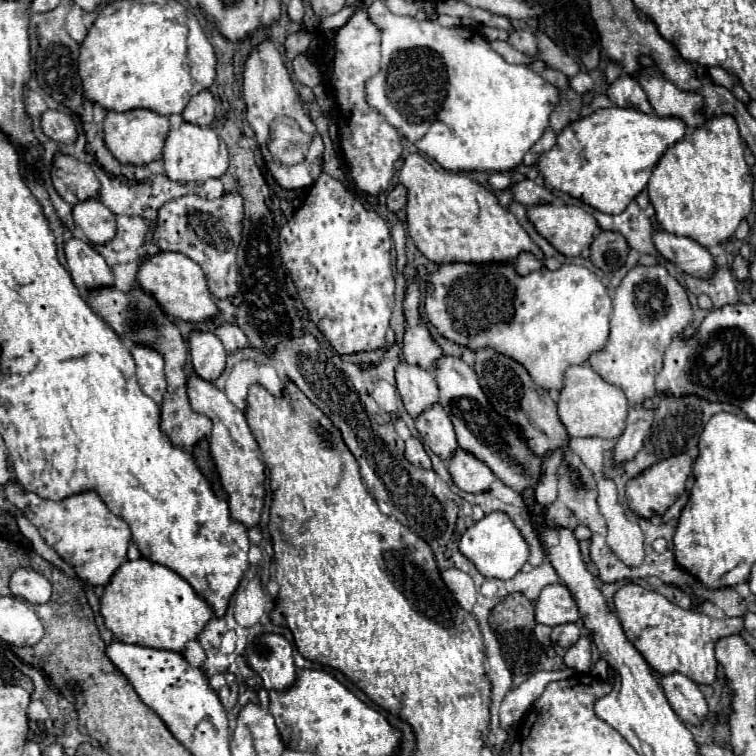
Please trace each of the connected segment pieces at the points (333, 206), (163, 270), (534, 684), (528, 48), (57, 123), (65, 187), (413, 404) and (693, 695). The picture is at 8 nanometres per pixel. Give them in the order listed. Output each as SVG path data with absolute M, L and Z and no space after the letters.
M321 173L321 177L311 187L303 207L291 217L287 225L283 225L279 251L309 313L309 319L319 325L319 331L337 353L351 355L387 347L385 335L395 307L395 279L389 255L389 227L375 211L367 211L363 203L343 187L343 183L329 177L327 173Z
M159 253L159 255L147 257L143 265L139 265L135 283L141 285L147 293L151 293L157 299L157 303L175 319L197 325L197 323L215 319L219 313L219 307L207 287L203 269L181 253Z
M565 668L564 670L551 671L539 671L535 675L531 675L525 683L521 683L519 687L511 689L509 695L505 695L503 703L501 703L501 713L499 713L499 719L501 719L501 725L505 729L517 725L523 715L527 713L527 709L541 697L541 693L545 691L545 687L551 683L551 681L557 681L557 679L567 679L569 677L575 677L578 672L573 668Z
M511 29L507 43L509 43L511 47L515 47L517 51L527 53L527 55L533 55L533 53L537 51L535 35L533 35L531 31L527 33L527 29Z
M47 109L45 115L41 115L41 129L47 137L51 137L57 143L73 143L77 139L73 119L59 111Z
M59 155L53 169L51 169L51 181L57 189L57 193L69 203L77 205L89 199L99 197L101 183L93 169L87 163L77 161L69 155Z
M399 363L395 377L403 405L413 419L417 419L417 415L439 403L437 381L431 371L409 363Z
M669 673L661 677L661 687L665 691L667 701L681 721L699 725L707 717L707 703L699 691L699 687L681 673Z

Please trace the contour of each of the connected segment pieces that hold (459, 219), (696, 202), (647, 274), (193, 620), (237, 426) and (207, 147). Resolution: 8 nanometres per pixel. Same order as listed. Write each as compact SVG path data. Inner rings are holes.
M419 153L407 155L401 171L401 183L407 187L407 231L417 249L433 263L513 263L523 251L543 259L541 249L531 241L517 219L497 203L497 197L483 185L459 173L441 173Z
M713 117L667 149L647 185L659 225L673 235L715 247L733 237L753 207L753 175L743 159L743 141L733 117Z
M633 267L621 281L613 297L611 335L603 351L591 355L589 365L611 385L625 391L629 403L643 403L655 393L653 379L661 371L661 357L675 335L691 323L693 311L687 291L665 267Z
M141 557L137 561L125 561L113 575L101 597L101 615L107 629L123 643L183 653L185 645L197 639L211 621L213 609L181 575Z
M189 377L189 399L193 411L207 415L213 421L213 431L209 439L211 457L219 471L221 483L229 495L229 511L231 519L241 521L245 527L253 527L259 523L265 499L265 465L259 459L257 441L247 425L245 415L227 399L223 391L219 391L213 383L203 381L199 377Z
M183 121L179 129L171 129L163 147L163 165L171 181L203 183L211 177L221 177L227 171L229 157L219 157L219 135L211 127L201 127Z

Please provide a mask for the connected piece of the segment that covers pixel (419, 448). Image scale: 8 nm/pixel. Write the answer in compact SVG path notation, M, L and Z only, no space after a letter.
M409 437L405 441L405 459L409 459L409 463L413 463L417 467L425 467L425 469L431 467L431 459L425 453L425 449L417 437Z

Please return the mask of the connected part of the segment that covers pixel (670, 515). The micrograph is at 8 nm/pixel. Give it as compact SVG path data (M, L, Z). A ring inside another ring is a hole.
M685 491L667 511L665 511L665 515L663 515L663 523L665 521L669 521L669 519L675 519L675 517L679 517L681 515L681 511L683 511L683 507L685 507L685 503L687 503L687 499L689 499L689 491Z

